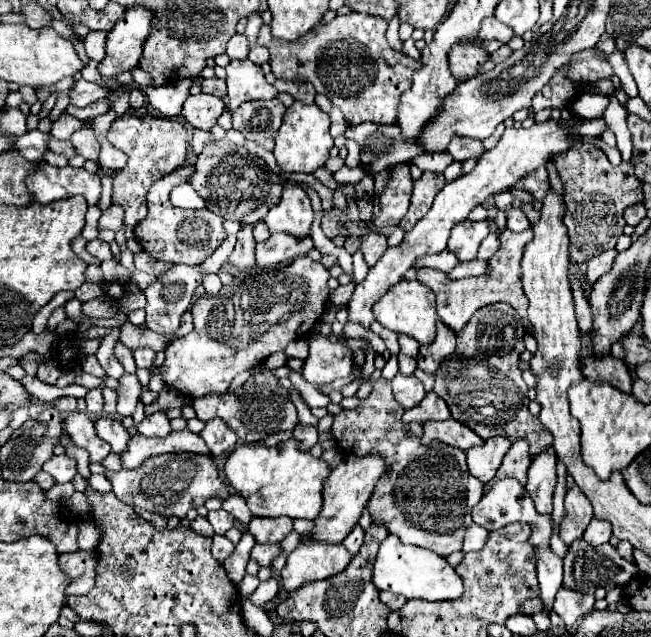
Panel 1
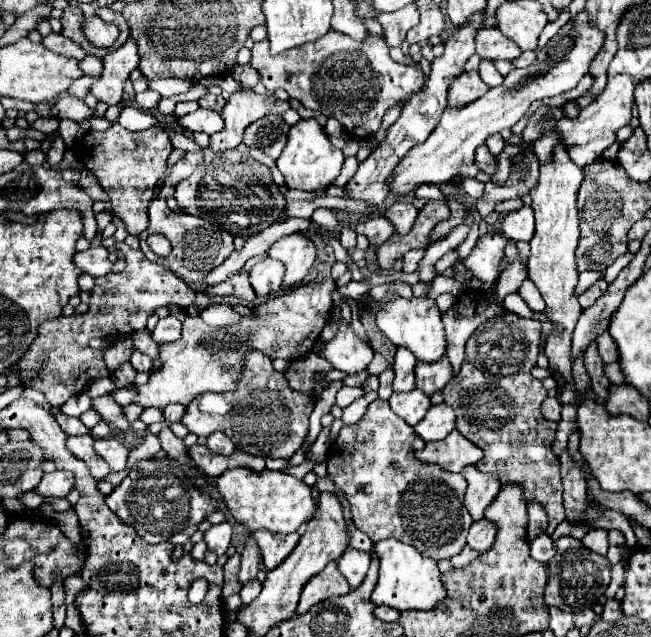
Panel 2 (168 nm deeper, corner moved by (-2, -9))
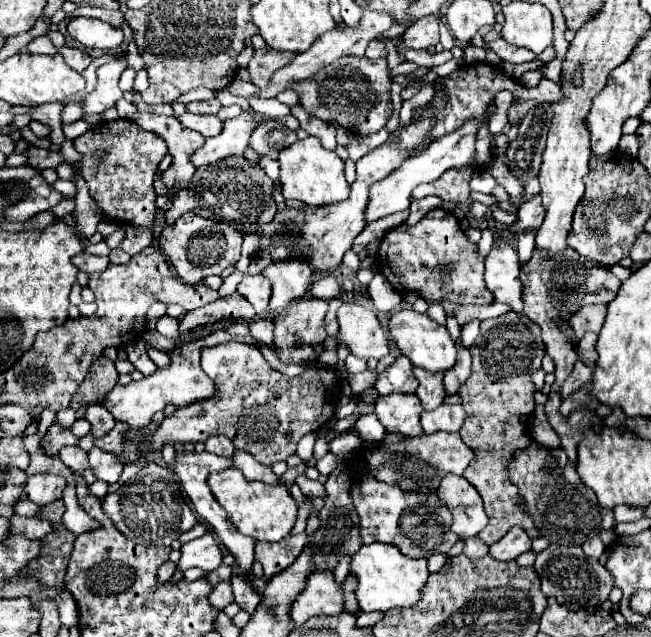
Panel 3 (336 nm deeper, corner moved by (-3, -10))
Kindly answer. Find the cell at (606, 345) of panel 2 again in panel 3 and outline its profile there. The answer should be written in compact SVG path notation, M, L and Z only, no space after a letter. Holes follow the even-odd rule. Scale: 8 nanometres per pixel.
M585 334L585 336L579 340L579 352L581 352L579 358L581 358L585 364L597 360L595 344L597 344L597 334Z

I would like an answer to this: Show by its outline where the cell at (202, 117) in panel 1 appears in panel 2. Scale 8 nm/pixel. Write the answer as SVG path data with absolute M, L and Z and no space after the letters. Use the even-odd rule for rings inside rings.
M198 109L194 113L188 113L180 117L178 123L192 133L206 133L206 135L212 135L224 127L220 113L210 111L210 109Z

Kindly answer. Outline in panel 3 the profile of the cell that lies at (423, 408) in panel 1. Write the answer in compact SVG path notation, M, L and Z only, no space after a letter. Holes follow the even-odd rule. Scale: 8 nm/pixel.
M441 404L431 412L421 414L421 426L425 434L435 432L457 432L465 420L461 404Z

